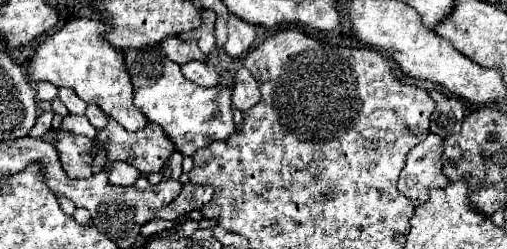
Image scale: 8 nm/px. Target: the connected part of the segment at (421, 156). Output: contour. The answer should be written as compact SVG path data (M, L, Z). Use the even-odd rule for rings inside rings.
M428 134L422 144L414 146L408 152L406 164L400 170L398 188L404 196L412 200L414 206L424 204L428 200L430 188L442 188L444 180L448 186L448 178L442 172L442 150L444 138Z

